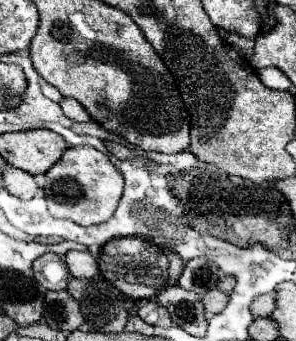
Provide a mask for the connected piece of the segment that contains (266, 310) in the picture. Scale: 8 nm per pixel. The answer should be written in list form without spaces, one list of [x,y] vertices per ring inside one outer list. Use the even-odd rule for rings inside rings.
[[[266,294],[266,296],[258,296],[258,298],[252,302],[250,310],[252,310],[254,318],[258,318],[258,316],[272,316],[272,312],[274,312],[274,304],[276,304],[274,296]]]

